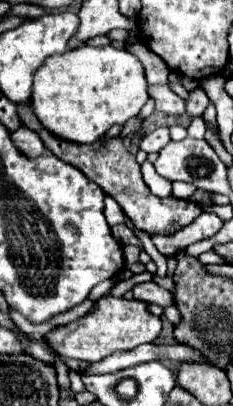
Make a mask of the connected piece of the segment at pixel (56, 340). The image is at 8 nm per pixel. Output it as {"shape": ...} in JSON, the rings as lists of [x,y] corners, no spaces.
{"shape":[[[100,298],[94,308],[78,318],[76,322],[54,328],[46,334],[46,340],[62,358],[76,358],[84,362],[98,362],[112,352],[132,350],[140,344],[154,342],[162,332],[162,320],[150,312],[150,304],[144,300],[128,300],[128,298]]]}

